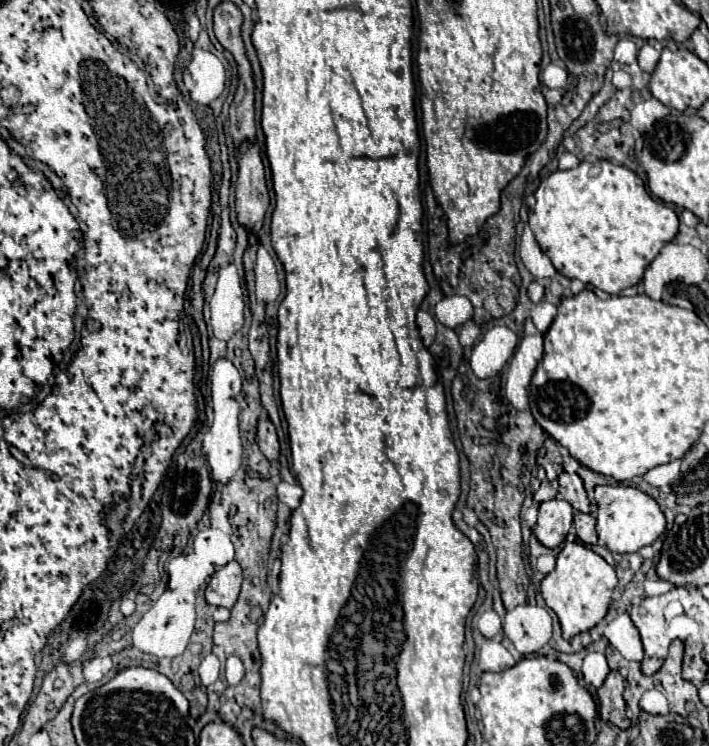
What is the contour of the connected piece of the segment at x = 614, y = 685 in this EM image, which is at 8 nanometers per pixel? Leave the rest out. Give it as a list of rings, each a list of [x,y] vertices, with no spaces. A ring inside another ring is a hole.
[[[610,671],[602,687],[598,689],[600,717],[604,721],[614,723],[620,729],[630,727],[630,719],[626,717],[626,701],[622,697],[624,687],[626,687],[626,679],[618,671]]]

